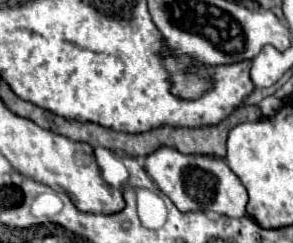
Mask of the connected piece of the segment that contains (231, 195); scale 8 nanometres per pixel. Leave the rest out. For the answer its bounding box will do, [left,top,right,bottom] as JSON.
[144,147,248,217]

